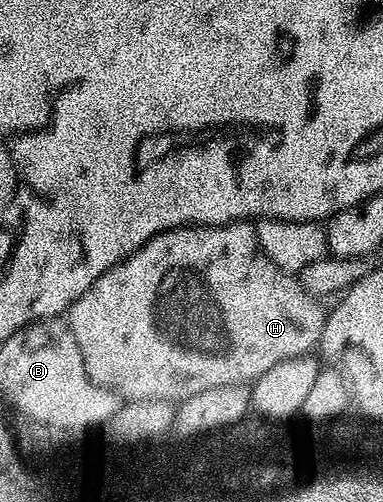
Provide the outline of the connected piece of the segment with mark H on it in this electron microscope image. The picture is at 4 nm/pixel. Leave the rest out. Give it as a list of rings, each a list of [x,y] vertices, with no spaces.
[[[249,221],[236,223],[224,223],[218,227],[202,227],[190,225],[177,227],[174,231],[164,231],[149,239],[137,250],[134,255],[128,255],[122,263],[117,263],[111,270],[105,271],[69,307],[67,322],[69,331],[75,337],[79,345],[79,353],[83,353],[83,365],[87,369],[89,378],[100,387],[108,387],[117,392],[118,396],[128,397],[130,400],[139,399],[163,399],[176,400],[176,395],[188,397],[194,391],[211,389],[212,387],[235,387],[249,385],[256,381],[260,375],[267,373],[275,365],[279,365],[288,359],[300,359],[308,356],[314,346],[320,344],[321,336],[325,334],[327,311],[320,307],[318,300],[303,289],[303,285],[290,272],[279,269],[263,253],[263,249],[257,240],[254,224]]]

